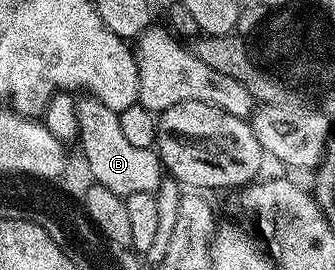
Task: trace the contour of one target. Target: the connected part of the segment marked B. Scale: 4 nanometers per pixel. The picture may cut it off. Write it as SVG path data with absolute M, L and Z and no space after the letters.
M82 96L76 98L77 132L79 148L85 154L90 168L89 177L120 197L135 193L156 194L163 176L163 166L156 148L144 149L130 144L123 135L118 113L95 96Z

